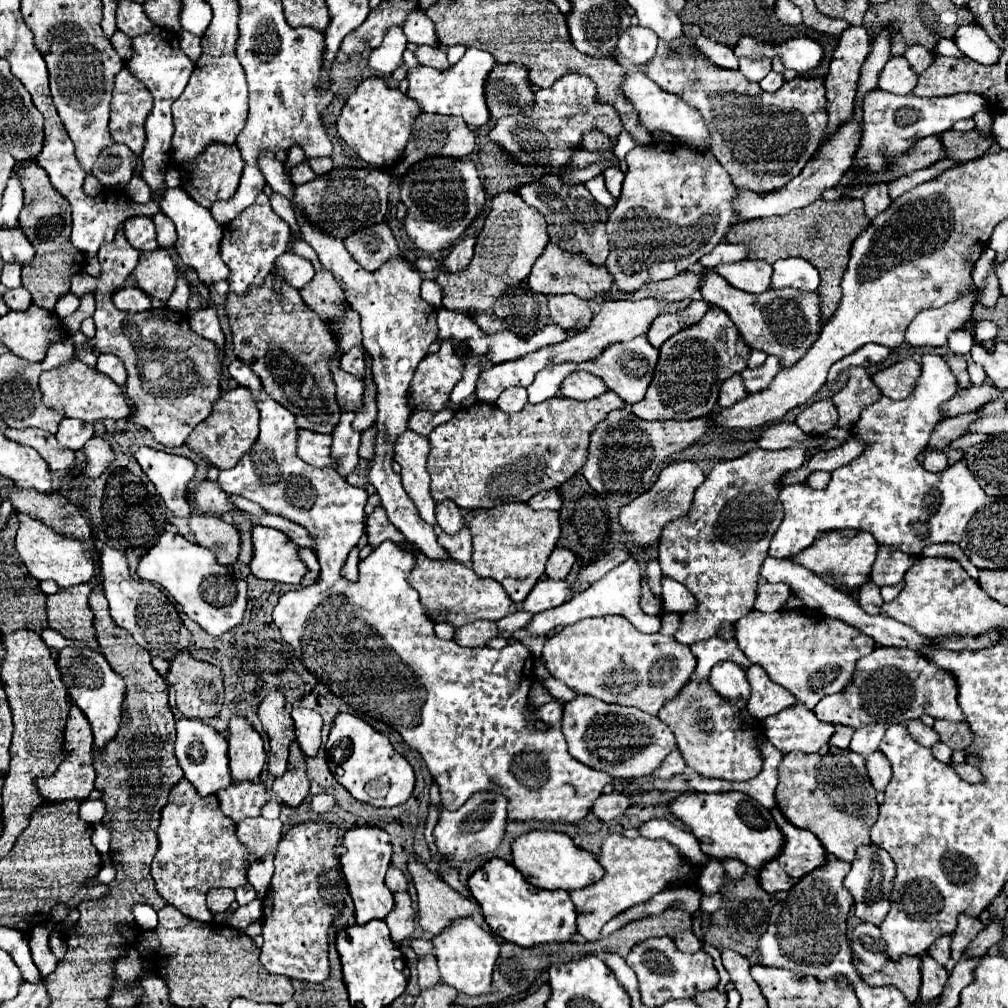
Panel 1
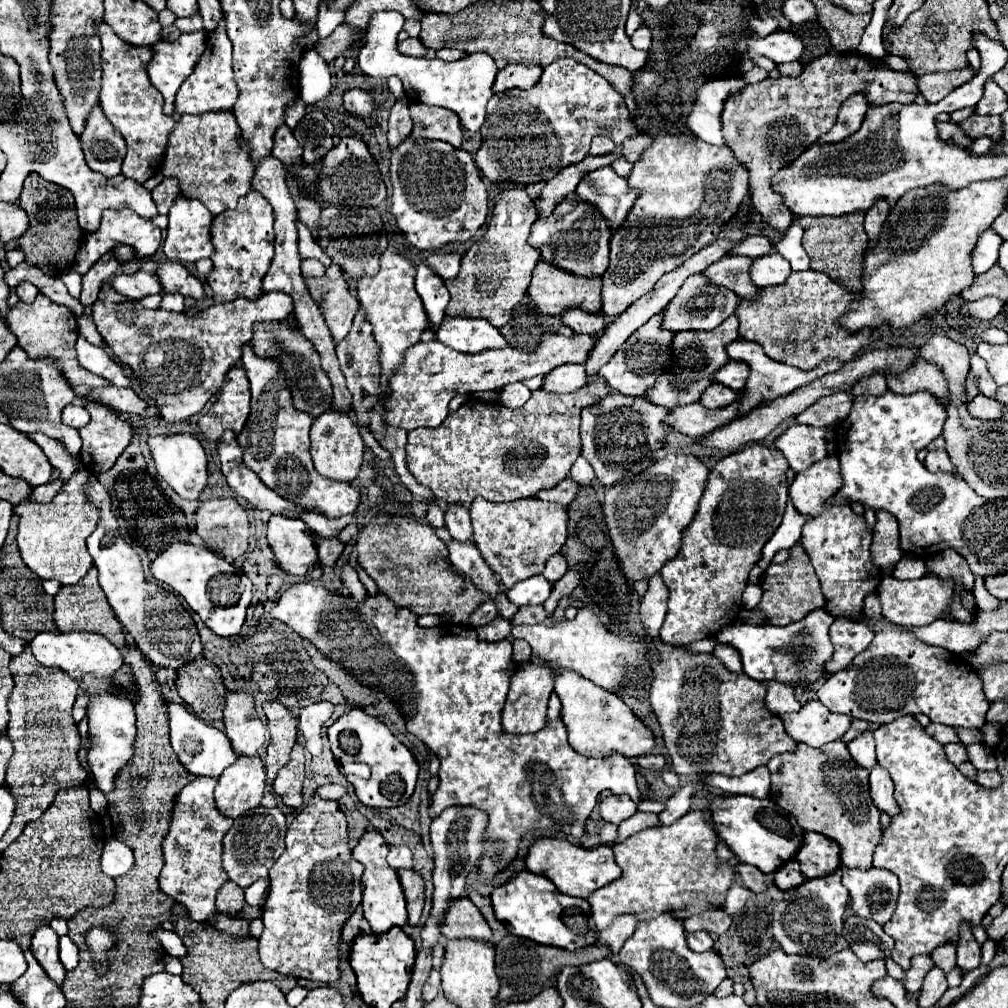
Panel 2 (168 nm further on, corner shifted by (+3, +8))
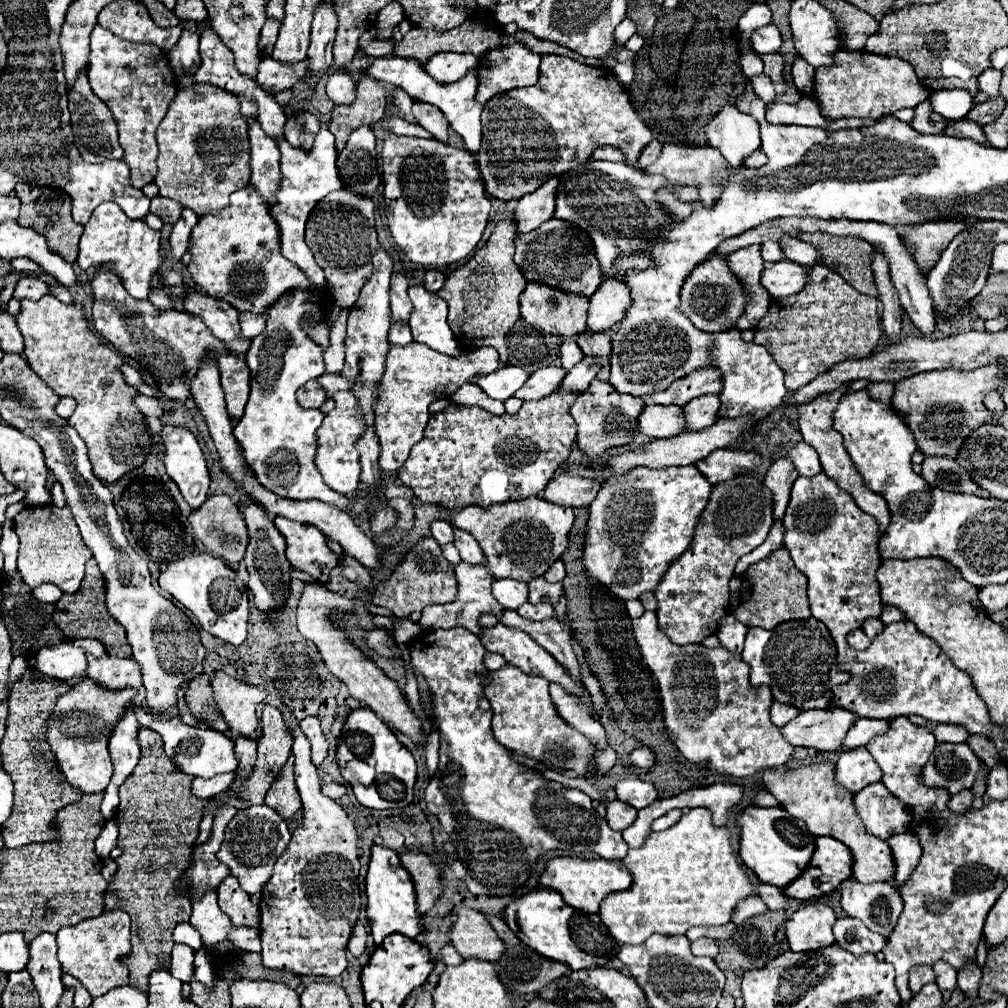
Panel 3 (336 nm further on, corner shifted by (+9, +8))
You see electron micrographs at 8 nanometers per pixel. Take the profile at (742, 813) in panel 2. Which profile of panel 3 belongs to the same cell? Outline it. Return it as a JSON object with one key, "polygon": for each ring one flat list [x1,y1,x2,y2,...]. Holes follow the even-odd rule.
{"polygon":[[748,806,736,820,740,828,740,860,762,880,778,888,784,888,802,874,814,852,814,836,808,832,802,820,794,820,782,808,758,808]]}

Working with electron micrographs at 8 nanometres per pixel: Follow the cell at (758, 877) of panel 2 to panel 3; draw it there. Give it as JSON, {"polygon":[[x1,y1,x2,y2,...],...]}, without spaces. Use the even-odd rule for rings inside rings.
{"polygon":[[758,880,758,882,756,882,756,892,758,892,758,896,764,900,764,904,766,904,770,910,780,910,780,908,784,908,786,896,784,896,784,892,782,892,780,888]]}

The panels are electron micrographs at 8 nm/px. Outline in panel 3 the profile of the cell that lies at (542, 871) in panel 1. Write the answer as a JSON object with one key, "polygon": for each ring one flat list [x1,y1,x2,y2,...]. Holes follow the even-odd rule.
{"polygon":[[556,856,548,860,542,876,540,876,540,886,544,888,554,888,556,892,562,894,564,902,572,908,578,908,582,912,598,912,600,902,606,894,616,892,616,890,626,890,632,884,630,874,626,868,616,860,604,860,604,858,594,858,594,860,584,860,584,858,572,858,572,856]]}

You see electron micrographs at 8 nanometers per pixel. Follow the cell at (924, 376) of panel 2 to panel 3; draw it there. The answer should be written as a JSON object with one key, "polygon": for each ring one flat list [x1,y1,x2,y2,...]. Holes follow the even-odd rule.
{"polygon":[[982,366,970,372,958,370,934,370,920,372,906,380,900,380,894,388,892,406,902,412,910,424,910,430,916,436,918,450,926,456,956,456,962,440,978,424,990,422,988,408,982,404,982,396,990,390,996,390,994,376,998,366]]}

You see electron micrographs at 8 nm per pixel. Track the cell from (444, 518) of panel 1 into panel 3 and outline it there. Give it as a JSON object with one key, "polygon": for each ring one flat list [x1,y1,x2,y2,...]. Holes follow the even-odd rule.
{"polygon":[[454,528,454,546,458,548,464,562,468,562,468,564,484,564,486,562,482,548,474,540,474,536,470,536,470,532]]}

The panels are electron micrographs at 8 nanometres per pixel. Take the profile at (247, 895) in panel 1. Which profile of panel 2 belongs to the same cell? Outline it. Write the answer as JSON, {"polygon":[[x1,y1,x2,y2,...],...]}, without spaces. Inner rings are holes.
{"polygon":[[258,806,254,810,248,810,246,814,238,816,232,824,232,828,224,836,224,854,222,854,222,866,228,872,230,880,236,882,240,888,248,888,260,878,266,878,272,864,280,858,284,852,284,836,286,836,288,824,286,816,282,814,280,808,264,808],[254,850,268,850,270,858,256,858],[260,864,260,866,258,866]]}

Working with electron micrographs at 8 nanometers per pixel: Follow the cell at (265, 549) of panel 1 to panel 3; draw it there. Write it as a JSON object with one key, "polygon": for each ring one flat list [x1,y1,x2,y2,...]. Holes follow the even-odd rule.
{"polygon":[[282,516,274,518,274,526,286,538,286,558,294,570,300,570,320,584,328,580,336,566,336,554,326,546,326,536,310,526]]}

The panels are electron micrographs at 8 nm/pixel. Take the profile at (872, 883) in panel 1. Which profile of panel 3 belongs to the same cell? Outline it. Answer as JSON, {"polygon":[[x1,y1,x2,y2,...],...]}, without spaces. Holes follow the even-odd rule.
{"polygon":[[848,878,840,884,842,908,848,916,862,920,870,930,888,936,902,912,902,898,890,882,862,884]]}

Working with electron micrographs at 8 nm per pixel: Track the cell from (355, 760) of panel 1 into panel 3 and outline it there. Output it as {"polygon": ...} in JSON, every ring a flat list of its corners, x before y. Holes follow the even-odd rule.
{"polygon":[[370,708,352,710,342,728,342,736,340,736,338,748,336,748,336,760,344,762,344,760,352,760,352,758,360,758,376,768,376,778,370,786,364,788,360,784,352,784,354,796,358,798,358,802,362,806,386,810,386,808,404,808,412,802,412,796,414,796,412,788,416,782,414,756,396,740,394,732,388,728,388,724,384,724],[374,786,376,786,376,792,380,794,380,798,374,798]]}

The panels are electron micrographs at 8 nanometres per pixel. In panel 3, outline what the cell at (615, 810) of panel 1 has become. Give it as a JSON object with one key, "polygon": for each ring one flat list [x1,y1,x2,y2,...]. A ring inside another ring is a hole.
{"polygon":[[614,800,606,804,606,822,612,830,624,830,632,824,632,820,636,818,636,812,638,810,632,808,630,804]]}

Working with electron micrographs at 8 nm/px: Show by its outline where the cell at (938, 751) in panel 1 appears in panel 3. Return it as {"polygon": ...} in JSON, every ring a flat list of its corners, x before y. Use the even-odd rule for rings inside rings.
{"polygon":[[938,744,924,768,924,784,948,788,950,794,972,788,980,768,978,756,964,744]]}

